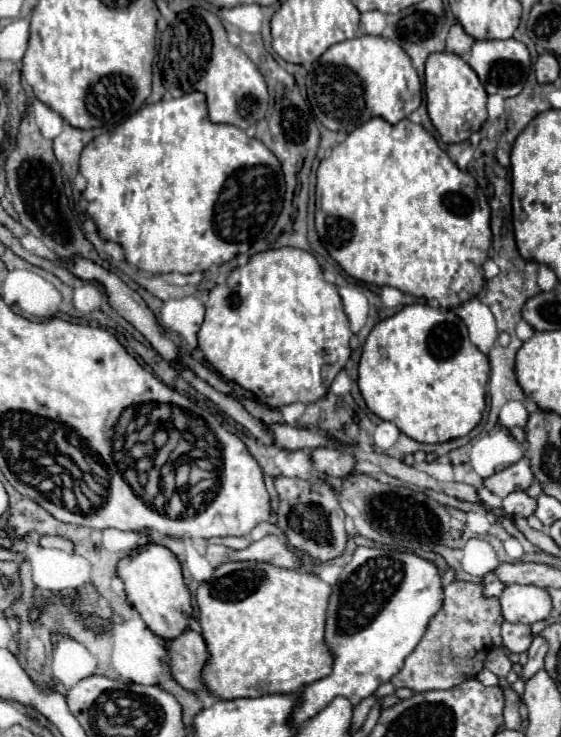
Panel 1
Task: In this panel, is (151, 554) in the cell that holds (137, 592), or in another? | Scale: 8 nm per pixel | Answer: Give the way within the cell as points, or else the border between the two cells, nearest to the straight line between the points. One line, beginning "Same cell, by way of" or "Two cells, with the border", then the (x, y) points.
Same cell, by way of (142, 572)

